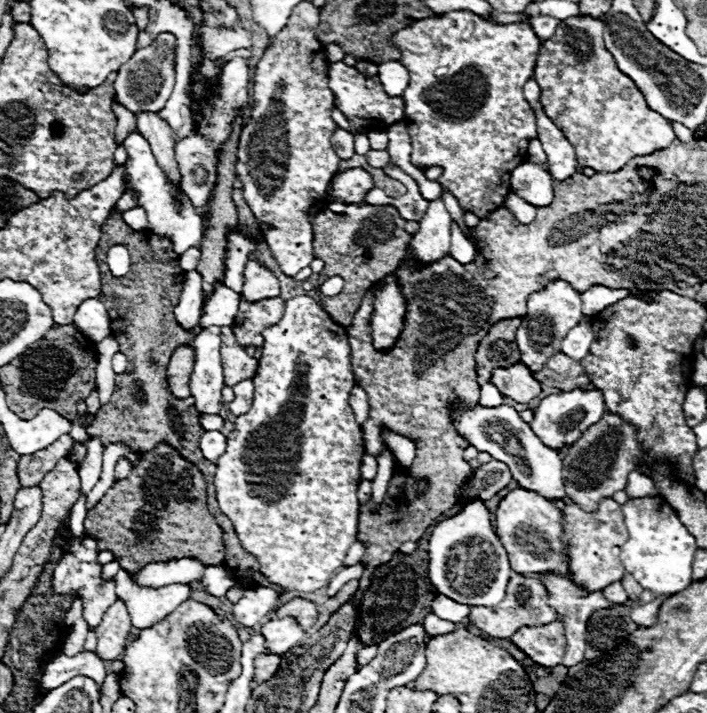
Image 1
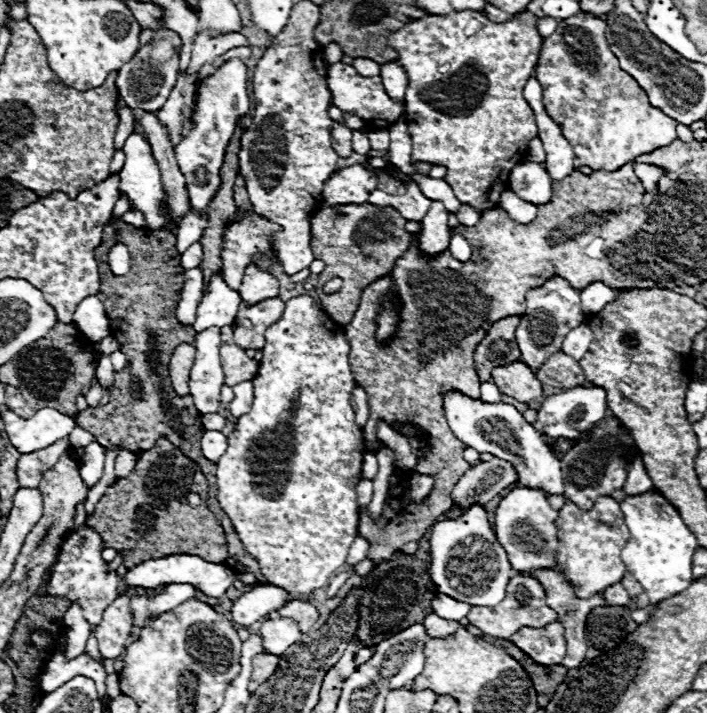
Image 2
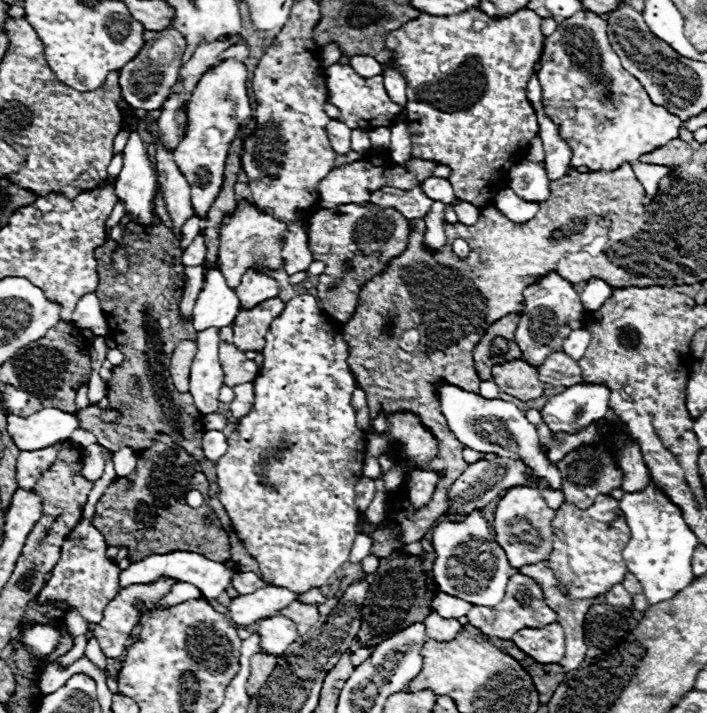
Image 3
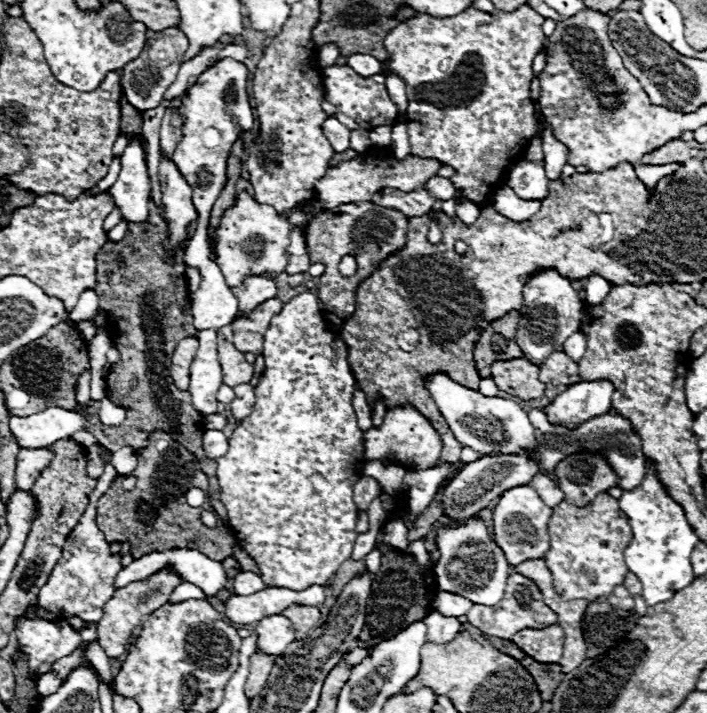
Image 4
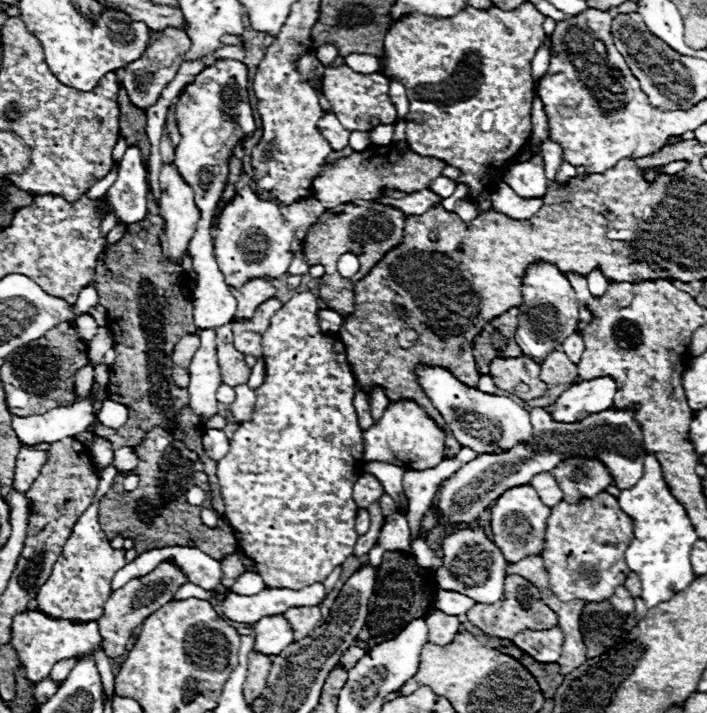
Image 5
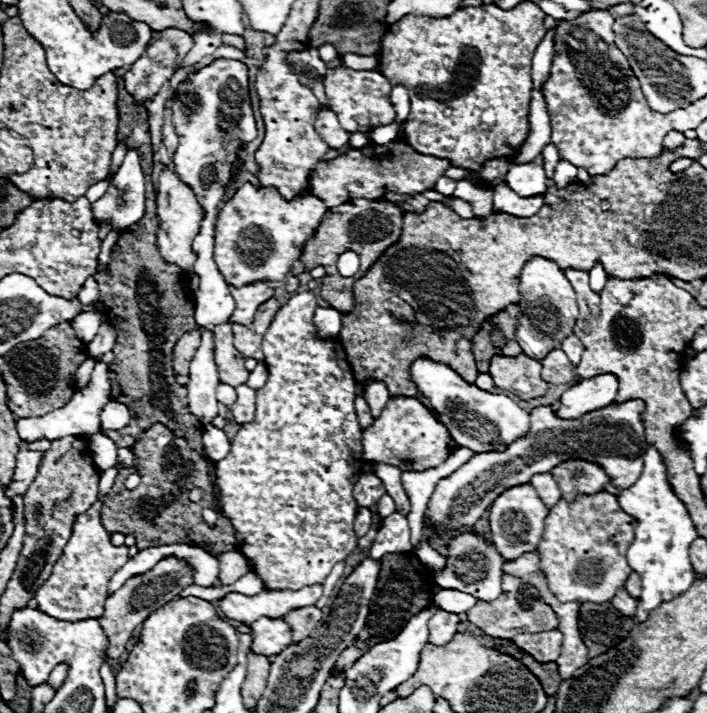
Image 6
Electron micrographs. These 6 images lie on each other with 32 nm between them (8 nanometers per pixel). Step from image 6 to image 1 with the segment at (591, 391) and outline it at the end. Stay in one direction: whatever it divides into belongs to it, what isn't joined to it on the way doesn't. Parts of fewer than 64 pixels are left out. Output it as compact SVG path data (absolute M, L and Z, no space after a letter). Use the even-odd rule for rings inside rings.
M594 388L594 390L570 390L570 392L560 392L560 394L550 394L546 396L538 408L534 410L534 420L530 422L530 426L534 428L534 432L538 432L540 440L554 448L570 448L584 430L588 430L592 424L596 424L606 412L606 402L604 402L604 394L602 390Z

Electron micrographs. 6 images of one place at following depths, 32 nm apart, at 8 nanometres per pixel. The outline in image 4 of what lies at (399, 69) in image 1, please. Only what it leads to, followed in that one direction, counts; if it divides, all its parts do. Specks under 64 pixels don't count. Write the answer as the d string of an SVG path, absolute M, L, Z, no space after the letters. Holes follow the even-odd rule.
M386 74L386 88L390 88L390 100L394 100L394 104L398 106L398 114L404 116L406 110L408 110L406 86L402 84L402 80L398 80L398 76Z

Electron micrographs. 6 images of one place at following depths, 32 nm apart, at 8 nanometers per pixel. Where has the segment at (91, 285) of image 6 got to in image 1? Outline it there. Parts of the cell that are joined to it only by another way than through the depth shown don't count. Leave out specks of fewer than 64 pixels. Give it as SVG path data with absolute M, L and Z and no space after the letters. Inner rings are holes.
M88 298L78 306L74 326L92 342L100 342L110 336L110 316L98 298Z

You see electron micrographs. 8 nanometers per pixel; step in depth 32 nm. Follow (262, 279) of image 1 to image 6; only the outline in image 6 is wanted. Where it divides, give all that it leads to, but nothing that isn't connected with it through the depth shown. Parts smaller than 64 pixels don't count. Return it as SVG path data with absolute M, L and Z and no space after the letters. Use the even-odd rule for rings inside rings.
M266 282L248 284L248 286L242 286L242 288L228 286L228 290L230 290L230 294L234 296L234 302L236 302L236 310L228 320L230 324L250 324L258 306L274 296L274 290Z

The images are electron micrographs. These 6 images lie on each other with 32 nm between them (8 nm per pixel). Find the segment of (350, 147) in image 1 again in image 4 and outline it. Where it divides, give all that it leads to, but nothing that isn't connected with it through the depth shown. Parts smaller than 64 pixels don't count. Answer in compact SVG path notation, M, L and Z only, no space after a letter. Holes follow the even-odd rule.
M328 116L322 122L322 132L326 134L336 152L344 152L350 146L350 130L344 124L340 124L334 116Z

